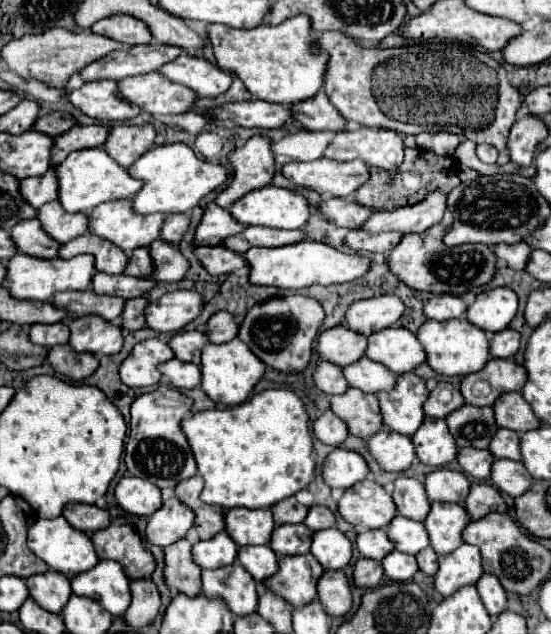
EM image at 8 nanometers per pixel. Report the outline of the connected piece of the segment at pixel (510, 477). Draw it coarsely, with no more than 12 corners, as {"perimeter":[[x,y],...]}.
{"perimeter":[[496,459],[490,479],[510,497],[534,481],[522,463]]}

